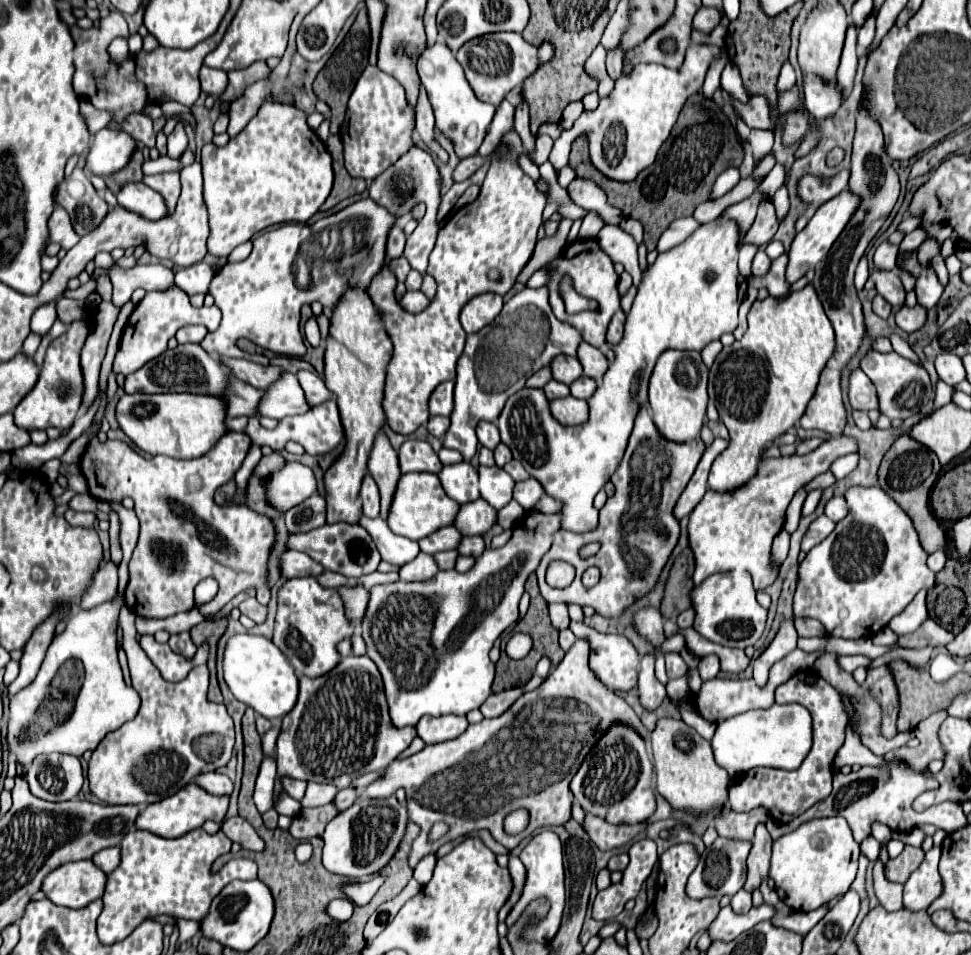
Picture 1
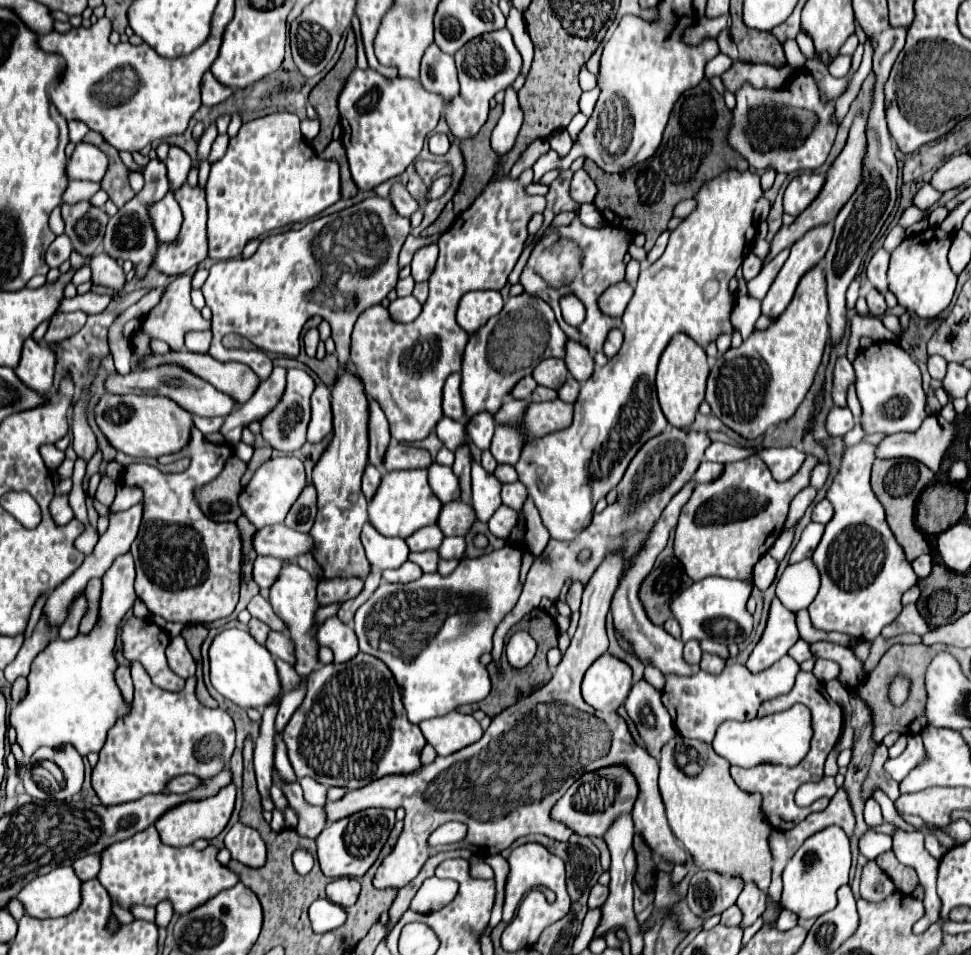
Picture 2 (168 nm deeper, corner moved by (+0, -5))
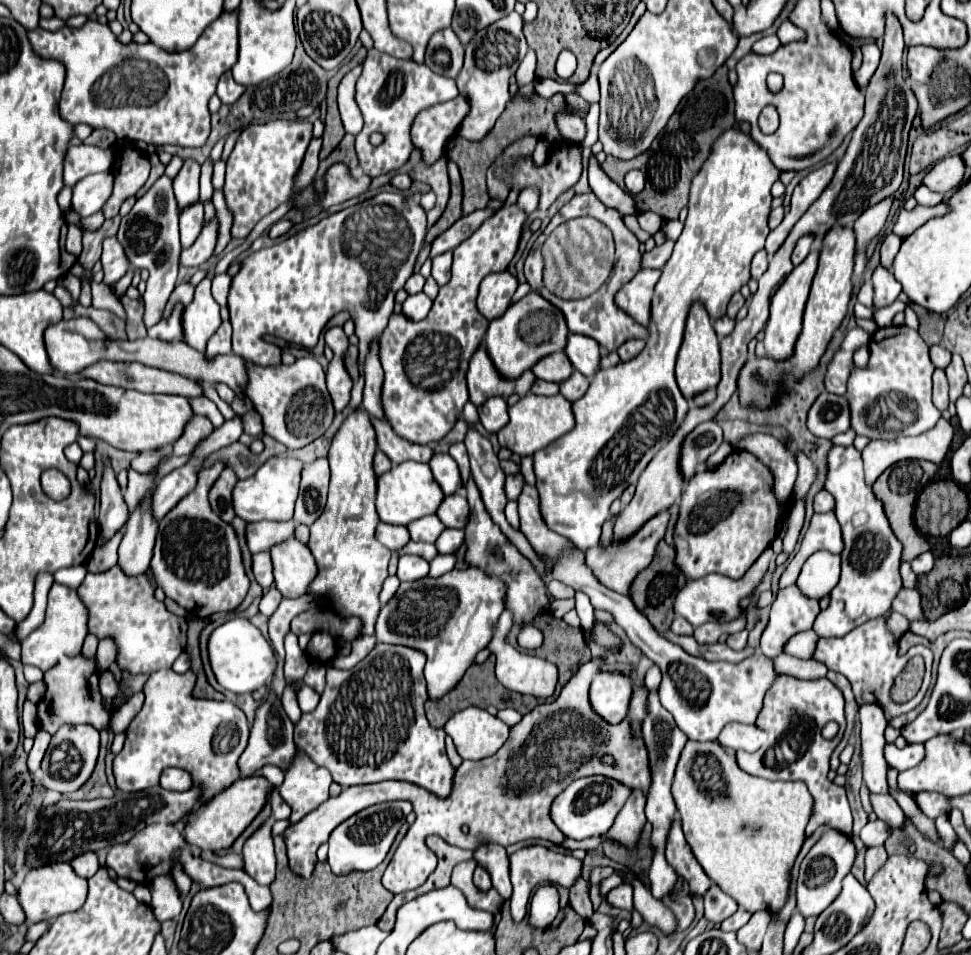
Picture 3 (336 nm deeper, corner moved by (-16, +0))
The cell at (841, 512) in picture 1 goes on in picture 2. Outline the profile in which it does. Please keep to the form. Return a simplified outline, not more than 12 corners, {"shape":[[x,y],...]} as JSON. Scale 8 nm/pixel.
{"shape":[[828,499],[812,509],[812,521],[826,525],[832,519]]}

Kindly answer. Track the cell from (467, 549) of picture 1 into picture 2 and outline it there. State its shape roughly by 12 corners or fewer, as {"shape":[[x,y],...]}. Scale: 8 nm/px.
{"shape":[[444,537],[438,547],[442,559],[464,555],[464,537]]}

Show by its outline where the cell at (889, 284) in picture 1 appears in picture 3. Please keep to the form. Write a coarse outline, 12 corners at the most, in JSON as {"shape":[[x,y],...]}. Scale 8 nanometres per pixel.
{"shape":[[888,234],[880,246],[882,266],[892,270],[902,238]]}

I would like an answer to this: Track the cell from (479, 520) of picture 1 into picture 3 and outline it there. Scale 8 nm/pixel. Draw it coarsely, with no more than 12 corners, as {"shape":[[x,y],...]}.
{"shape":[[464,494],[446,496],[436,514],[446,528],[470,518]]}

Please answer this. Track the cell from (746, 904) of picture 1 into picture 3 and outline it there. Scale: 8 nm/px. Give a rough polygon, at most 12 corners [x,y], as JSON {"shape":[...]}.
{"shape":[[738,910],[722,922],[722,930],[740,930],[750,920],[748,910]]}

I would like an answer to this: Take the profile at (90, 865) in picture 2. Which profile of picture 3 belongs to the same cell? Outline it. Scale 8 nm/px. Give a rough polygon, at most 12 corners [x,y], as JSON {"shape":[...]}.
{"shape":[[82,854],[74,858],[72,868],[82,878],[90,878],[98,872],[98,856]]}

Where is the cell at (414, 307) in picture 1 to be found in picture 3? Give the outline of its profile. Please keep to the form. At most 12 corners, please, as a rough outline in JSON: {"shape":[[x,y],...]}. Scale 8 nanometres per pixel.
{"shape":[[424,292],[406,298],[402,314],[424,320],[432,300]]}

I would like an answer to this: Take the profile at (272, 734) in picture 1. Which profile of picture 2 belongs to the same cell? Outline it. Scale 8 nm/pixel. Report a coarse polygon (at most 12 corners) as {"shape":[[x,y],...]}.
{"shape":[[306,681],[282,695],[276,731],[284,731],[290,715],[306,695]]}

